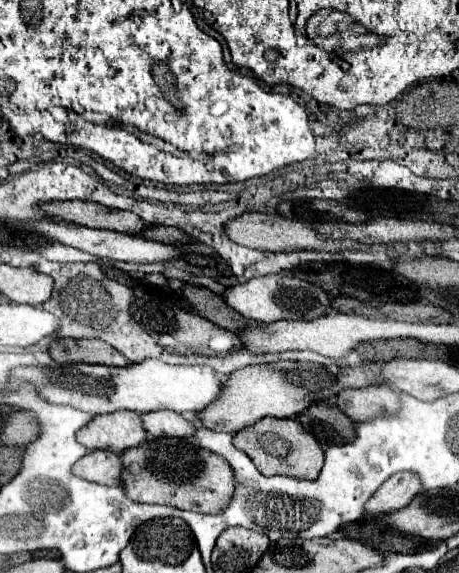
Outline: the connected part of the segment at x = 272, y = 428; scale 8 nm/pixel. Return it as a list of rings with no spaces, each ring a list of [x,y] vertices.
[[[267,416],[265,420],[259,420],[259,424],[251,424],[251,428],[239,430],[239,434],[233,436],[233,446],[245,452],[253,460],[257,470],[265,476],[285,474],[285,476],[315,480],[325,460],[325,454],[317,444],[317,440],[295,418],[275,420]]]

